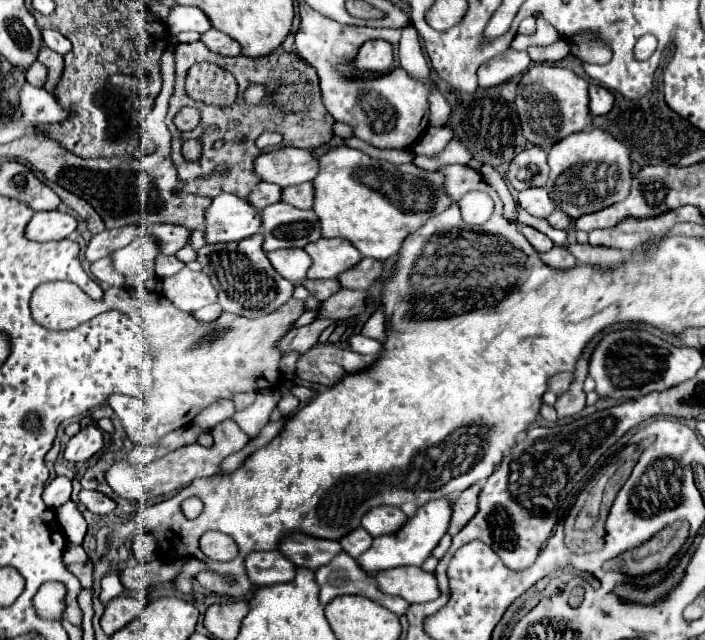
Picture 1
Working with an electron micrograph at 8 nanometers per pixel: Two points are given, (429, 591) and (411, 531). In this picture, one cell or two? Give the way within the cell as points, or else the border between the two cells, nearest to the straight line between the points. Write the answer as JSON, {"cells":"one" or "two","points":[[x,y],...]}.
{"cells":"two","points":[[374,574],[377,574],[379,571],[389,570],[395,567],[421,566]]}

